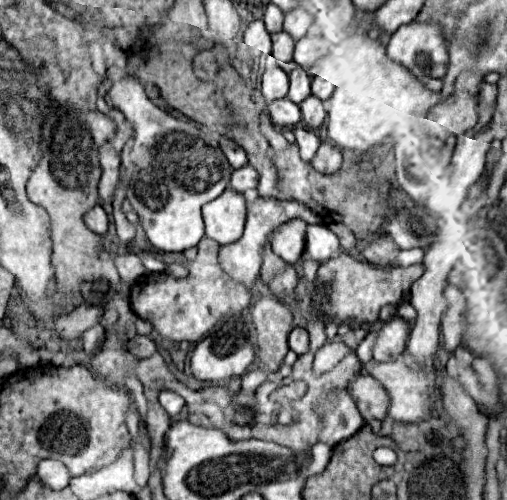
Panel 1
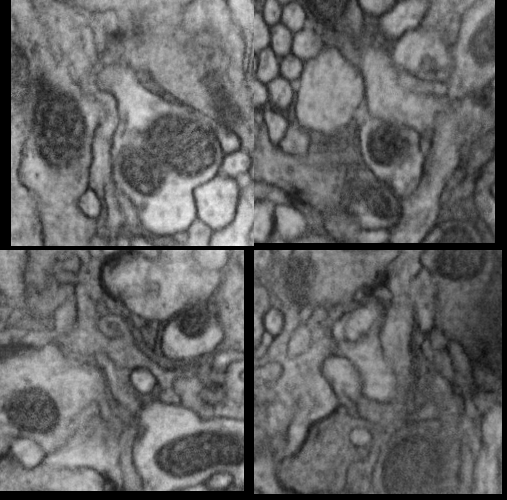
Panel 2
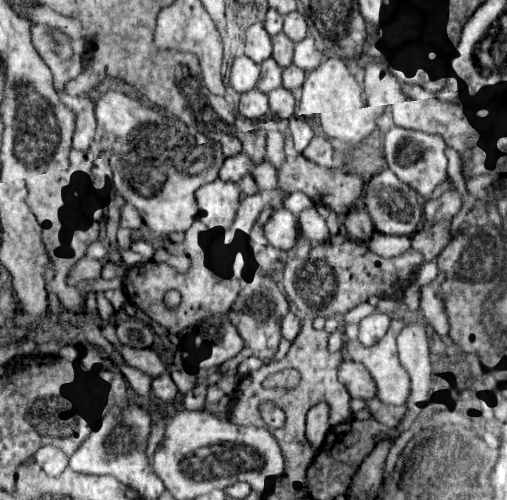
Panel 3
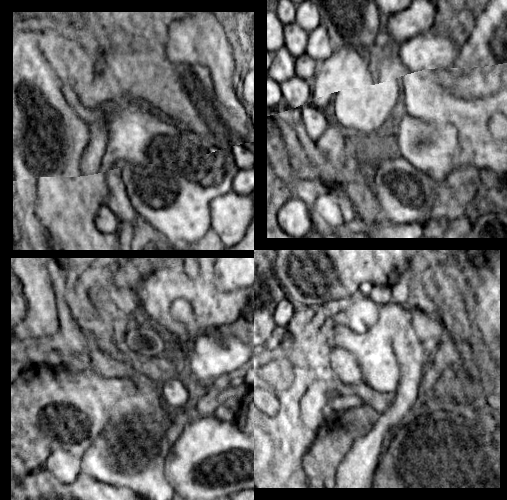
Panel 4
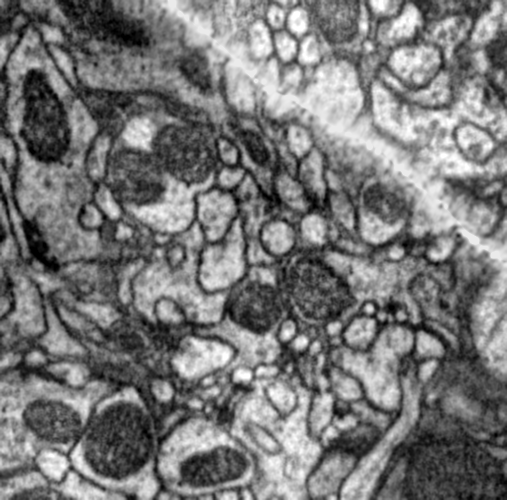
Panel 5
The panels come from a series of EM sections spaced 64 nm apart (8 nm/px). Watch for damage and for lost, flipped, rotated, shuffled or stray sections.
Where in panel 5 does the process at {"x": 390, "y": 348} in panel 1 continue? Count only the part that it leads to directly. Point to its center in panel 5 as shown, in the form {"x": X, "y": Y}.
{"x": 360, "y": 334}

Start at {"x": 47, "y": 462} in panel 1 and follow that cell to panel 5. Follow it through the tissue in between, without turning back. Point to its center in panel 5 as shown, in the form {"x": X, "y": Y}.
{"x": 52, "y": 464}

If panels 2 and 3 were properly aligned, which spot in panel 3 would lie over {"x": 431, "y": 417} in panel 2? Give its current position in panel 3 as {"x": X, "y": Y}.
{"x": 449, "y": 423}

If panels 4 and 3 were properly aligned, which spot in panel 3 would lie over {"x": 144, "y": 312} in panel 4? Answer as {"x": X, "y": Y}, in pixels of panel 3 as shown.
{"x": 134, "y": 305}

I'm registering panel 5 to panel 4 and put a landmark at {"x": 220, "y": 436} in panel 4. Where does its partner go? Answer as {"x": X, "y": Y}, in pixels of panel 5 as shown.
{"x": 206, "y": 435}

